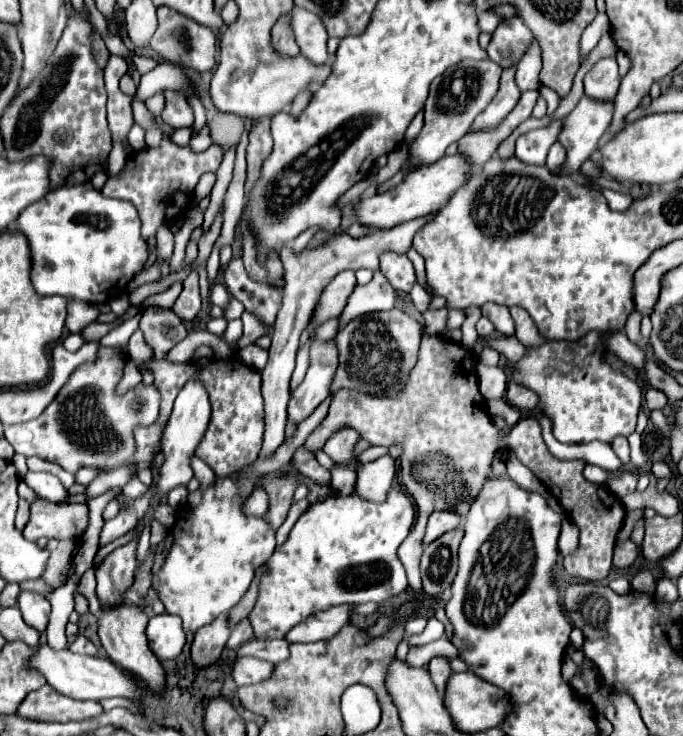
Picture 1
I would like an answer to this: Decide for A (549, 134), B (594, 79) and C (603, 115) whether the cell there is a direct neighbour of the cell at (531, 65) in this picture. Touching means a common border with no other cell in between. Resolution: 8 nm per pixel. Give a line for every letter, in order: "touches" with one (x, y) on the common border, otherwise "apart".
A: apart
B: apart
C: apart

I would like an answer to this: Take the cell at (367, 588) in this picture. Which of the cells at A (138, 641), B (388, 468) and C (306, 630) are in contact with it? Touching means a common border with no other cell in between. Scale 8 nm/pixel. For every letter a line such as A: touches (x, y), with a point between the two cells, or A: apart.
A: apart
B: touches (373, 500)
C: touches (315, 613)

